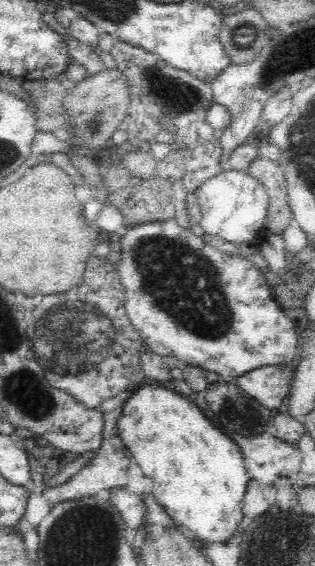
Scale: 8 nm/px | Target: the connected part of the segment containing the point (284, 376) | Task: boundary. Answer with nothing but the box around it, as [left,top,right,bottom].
[234,365,293,412]

